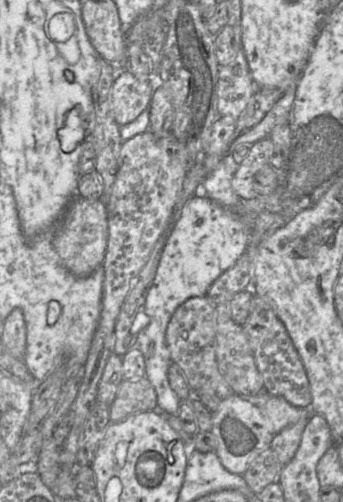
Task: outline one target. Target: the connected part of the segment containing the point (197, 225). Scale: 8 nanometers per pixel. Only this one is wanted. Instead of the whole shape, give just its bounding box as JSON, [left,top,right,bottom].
[138,188,252,416]

